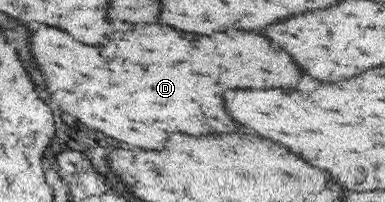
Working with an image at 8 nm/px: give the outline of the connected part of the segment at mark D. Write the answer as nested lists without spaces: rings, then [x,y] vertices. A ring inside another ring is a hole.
[[[115,21],[113,23],[115,31],[117,29],[125,29],[125,37],[121,39],[109,39],[105,45],[99,45],[99,47],[91,47],[91,45],[81,45],[79,41],[75,41],[71,35],[63,35],[63,31],[55,31],[53,27],[39,27],[37,31],[33,31],[31,39],[29,39],[29,51],[47,83],[47,93],[49,97],[61,107],[61,111],[73,115],[79,123],[83,123],[85,127],[91,127],[95,131],[101,131],[103,135],[107,137],[113,137],[117,141],[123,141],[123,143],[129,143],[129,145],[135,145],[135,147],[143,147],[143,149],[159,149],[163,143],[165,143],[165,133],[187,133],[187,135],[193,135],[193,137],[199,137],[199,135],[211,135],[211,133],[235,133],[239,123],[233,121],[227,111],[225,111],[225,97],[223,93],[225,91],[262,91],[262,89],[295,89],[299,77],[301,77],[301,69],[297,69],[297,65],[291,61],[291,57],[275,47],[275,43],[269,43],[267,37],[261,37],[261,35],[253,35],[253,33],[245,33],[245,31],[227,31],[227,33],[215,33],[211,37],[207,35],[193,35],[193,33],[183,33],[183,31],[175,31],[171,27],[163,27],[163,25],[147,25],[147,23],[121,23],[121,21]],[[83,63],[83,93],[81,93],[81,79],[77,77],[77,69],[79,65]]]

